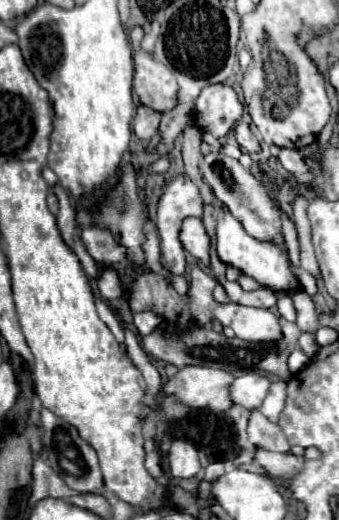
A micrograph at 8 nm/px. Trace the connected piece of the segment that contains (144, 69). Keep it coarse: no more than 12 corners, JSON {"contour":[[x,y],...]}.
{"contour":[[135,27],[133,91],[161,113],[177,101],[173,73],[149,57]]}

